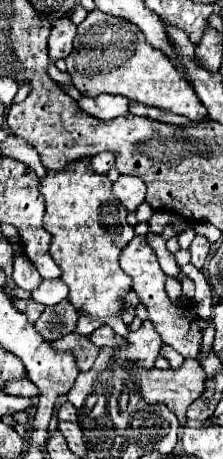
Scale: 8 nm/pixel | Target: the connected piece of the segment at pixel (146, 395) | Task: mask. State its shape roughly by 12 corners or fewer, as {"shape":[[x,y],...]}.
{"shape":[[196,359],[178,369],[138,367],[126,375],[146,403],[164,403],[178,419],[204,391]]}

